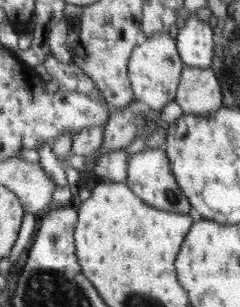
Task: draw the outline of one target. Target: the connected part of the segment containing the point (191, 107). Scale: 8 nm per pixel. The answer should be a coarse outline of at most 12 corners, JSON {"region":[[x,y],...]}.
{"region":[[184,67],[175,102],[184,114],[223,108],[215,71]]}

